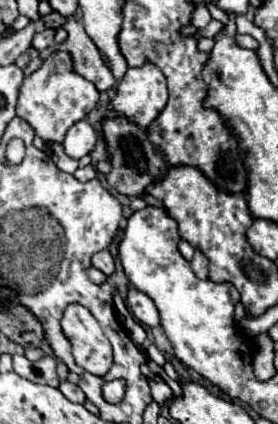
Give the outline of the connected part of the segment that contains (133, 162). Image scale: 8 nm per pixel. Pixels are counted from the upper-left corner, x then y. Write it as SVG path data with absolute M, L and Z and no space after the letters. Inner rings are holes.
M126 117L116 119L104 119L102 121L104 139L108 145L108 155L112 163L112 171L106 175L106 181L112 189L128 195L128 197L140 197L146 193L146 185L164 171L166 159L160 157L160 151L146 141L146 129L140 129L138 125L126 121Z

